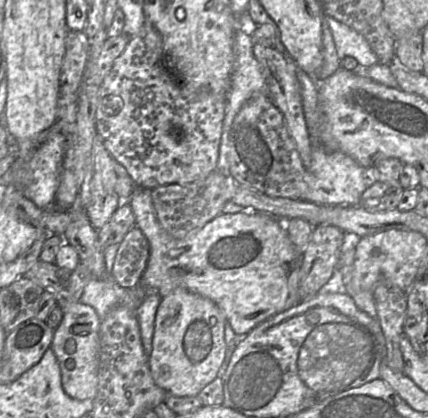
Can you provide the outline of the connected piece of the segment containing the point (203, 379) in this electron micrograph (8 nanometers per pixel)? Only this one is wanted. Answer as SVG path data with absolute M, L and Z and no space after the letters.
M177 288L163 297L158 306L152 350L149 355L151 376L157 386L175 396L197 396L216 377L225 359L226 318L210 299Z

